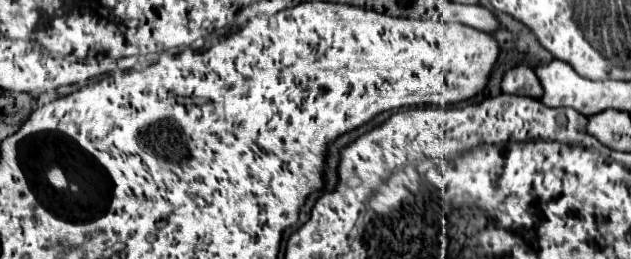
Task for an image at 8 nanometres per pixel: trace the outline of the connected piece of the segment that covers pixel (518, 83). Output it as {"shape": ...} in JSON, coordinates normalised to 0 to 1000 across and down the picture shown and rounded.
{"shape":[[[818,255],[808,278],[802,278],[796,309],[796,355],[818,363],[818,371],[837,371],[837,378],[859,378],[859,324],[853,317],[853,293],[837,255]]]}

